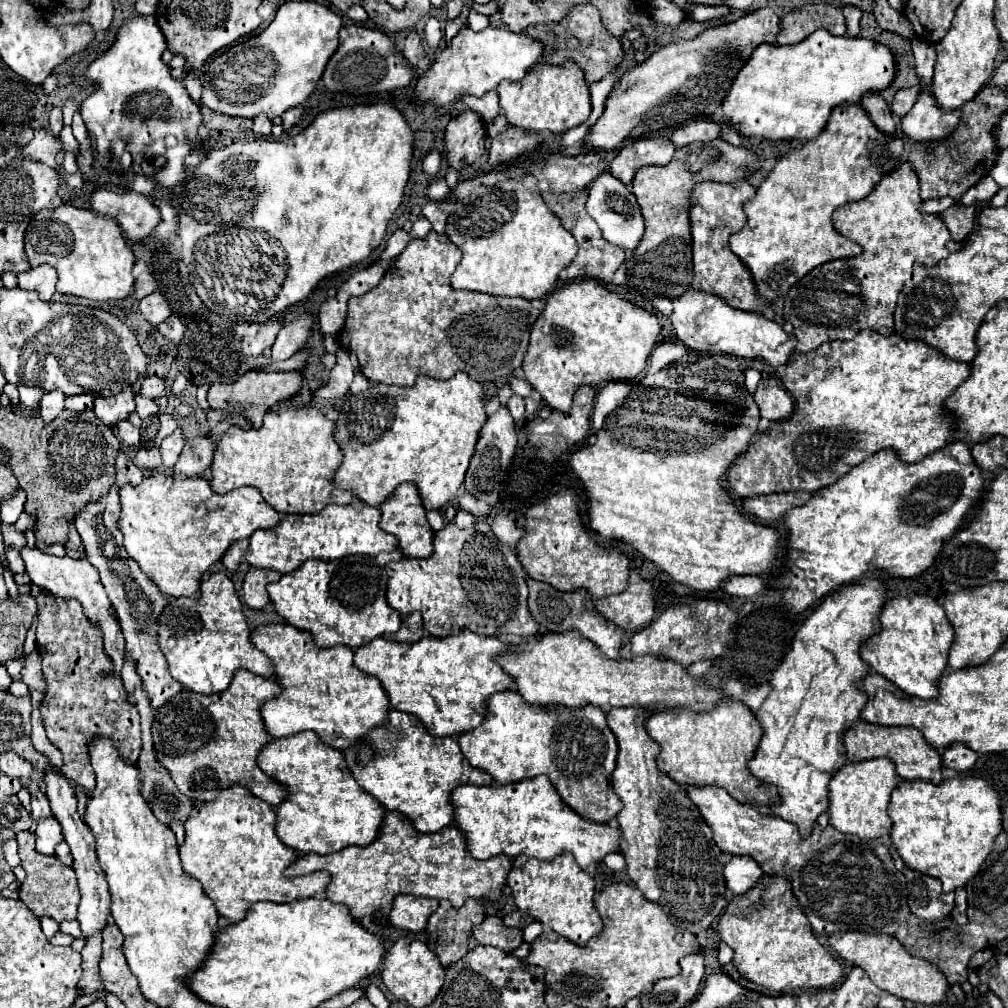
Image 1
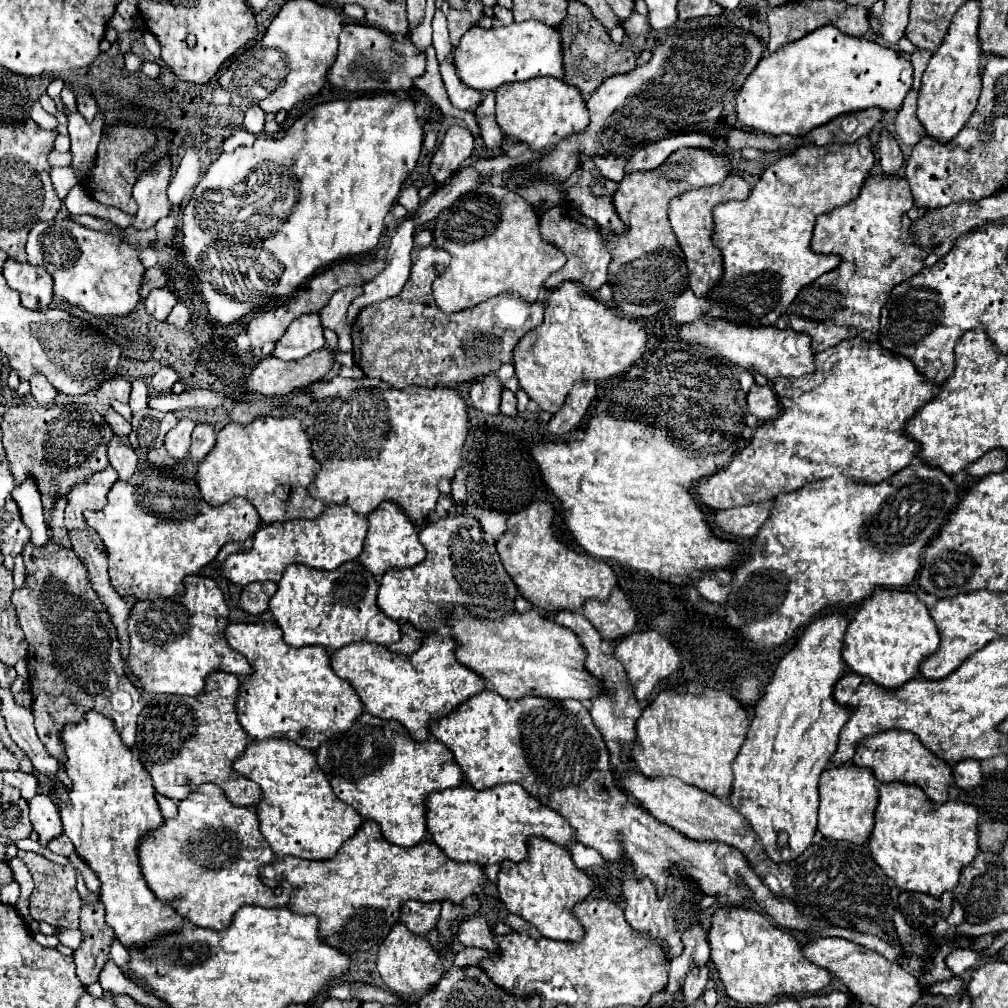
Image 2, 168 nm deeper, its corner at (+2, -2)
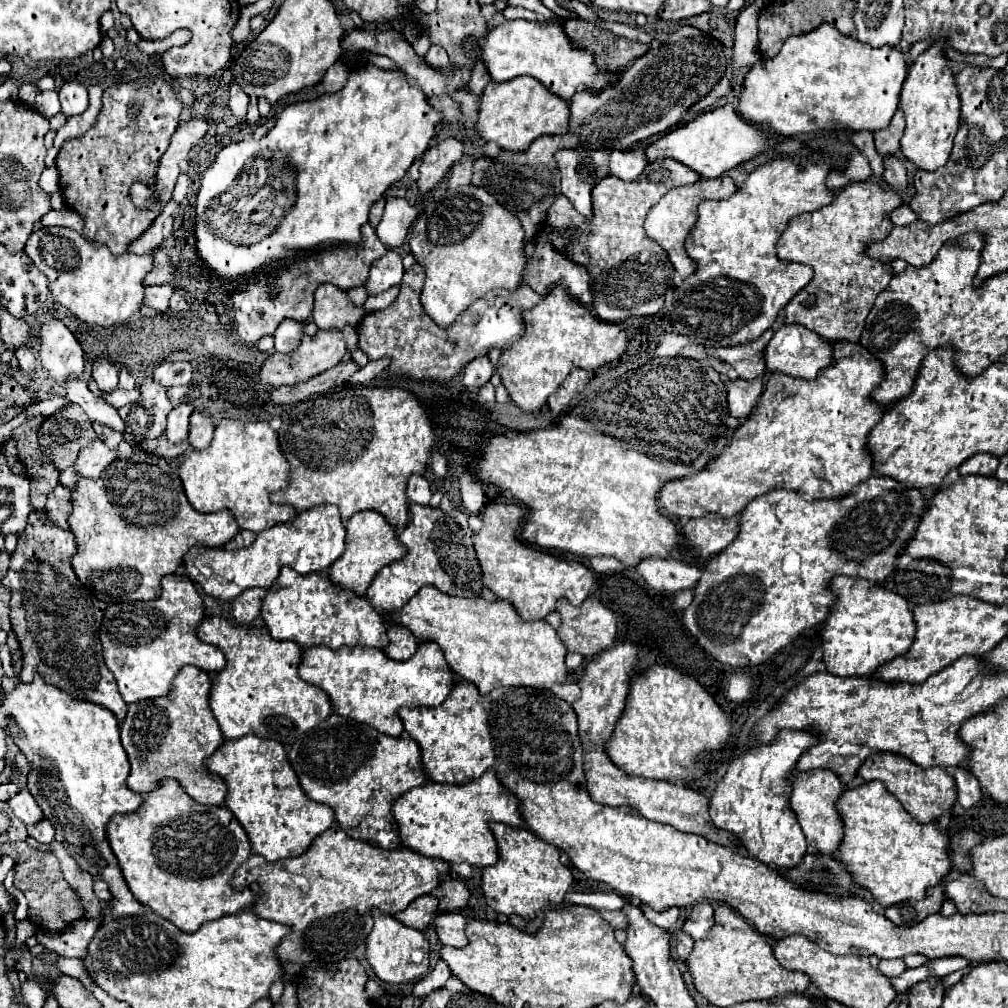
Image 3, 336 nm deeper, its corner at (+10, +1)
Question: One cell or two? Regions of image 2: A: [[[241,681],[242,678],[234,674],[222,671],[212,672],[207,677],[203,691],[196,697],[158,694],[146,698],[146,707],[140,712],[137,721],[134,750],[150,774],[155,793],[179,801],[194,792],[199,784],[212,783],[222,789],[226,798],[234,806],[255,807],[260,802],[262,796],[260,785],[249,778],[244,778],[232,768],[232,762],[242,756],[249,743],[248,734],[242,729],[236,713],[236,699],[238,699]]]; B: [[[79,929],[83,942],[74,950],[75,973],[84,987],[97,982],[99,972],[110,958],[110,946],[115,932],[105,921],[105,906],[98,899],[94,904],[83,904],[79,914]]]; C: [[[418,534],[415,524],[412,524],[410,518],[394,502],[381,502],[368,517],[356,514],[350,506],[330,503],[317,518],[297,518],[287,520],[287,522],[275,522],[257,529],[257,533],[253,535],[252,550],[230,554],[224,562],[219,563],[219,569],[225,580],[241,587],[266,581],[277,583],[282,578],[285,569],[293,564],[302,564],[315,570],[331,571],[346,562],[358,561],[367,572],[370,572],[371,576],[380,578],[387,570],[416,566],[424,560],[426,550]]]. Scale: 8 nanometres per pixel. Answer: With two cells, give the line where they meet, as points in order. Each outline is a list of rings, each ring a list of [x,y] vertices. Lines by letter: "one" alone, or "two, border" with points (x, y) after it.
A: one
B: one
C: two, border (367, 517), (367, 531), (362, 542), (360, 554), (356, 558), (357, 560)

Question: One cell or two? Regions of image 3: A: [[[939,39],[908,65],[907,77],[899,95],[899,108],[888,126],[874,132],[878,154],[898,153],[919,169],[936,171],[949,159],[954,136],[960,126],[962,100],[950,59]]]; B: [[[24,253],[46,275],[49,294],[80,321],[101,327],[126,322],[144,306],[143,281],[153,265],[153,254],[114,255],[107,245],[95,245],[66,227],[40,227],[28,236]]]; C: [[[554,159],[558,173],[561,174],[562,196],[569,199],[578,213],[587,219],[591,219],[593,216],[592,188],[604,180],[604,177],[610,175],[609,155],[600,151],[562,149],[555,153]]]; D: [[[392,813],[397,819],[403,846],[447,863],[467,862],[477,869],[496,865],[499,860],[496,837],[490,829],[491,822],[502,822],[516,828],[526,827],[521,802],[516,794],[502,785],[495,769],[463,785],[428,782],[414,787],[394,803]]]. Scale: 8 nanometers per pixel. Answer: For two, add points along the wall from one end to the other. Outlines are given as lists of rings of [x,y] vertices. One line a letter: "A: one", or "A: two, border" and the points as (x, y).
A: two, border (899, 108), (903, 112), (904, 118), (903, 133), (899, 141), (901, 150)
B: one
C: one
D: one

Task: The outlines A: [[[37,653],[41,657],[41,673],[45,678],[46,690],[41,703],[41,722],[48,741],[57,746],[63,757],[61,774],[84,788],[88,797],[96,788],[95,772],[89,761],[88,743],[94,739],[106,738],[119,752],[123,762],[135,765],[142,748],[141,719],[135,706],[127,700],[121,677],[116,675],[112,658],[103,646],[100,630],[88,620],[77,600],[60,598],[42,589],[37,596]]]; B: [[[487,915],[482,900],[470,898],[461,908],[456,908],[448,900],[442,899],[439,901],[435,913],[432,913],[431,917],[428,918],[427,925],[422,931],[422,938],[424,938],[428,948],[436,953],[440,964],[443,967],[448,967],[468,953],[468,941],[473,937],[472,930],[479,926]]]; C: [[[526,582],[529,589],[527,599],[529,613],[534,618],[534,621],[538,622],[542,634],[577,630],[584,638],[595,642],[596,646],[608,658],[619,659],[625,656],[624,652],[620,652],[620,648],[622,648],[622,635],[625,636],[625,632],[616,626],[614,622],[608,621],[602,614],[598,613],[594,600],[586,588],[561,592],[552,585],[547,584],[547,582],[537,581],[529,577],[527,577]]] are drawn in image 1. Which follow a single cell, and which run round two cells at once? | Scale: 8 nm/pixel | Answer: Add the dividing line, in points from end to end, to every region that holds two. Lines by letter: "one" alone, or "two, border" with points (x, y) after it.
A: one
B: one
C: one

